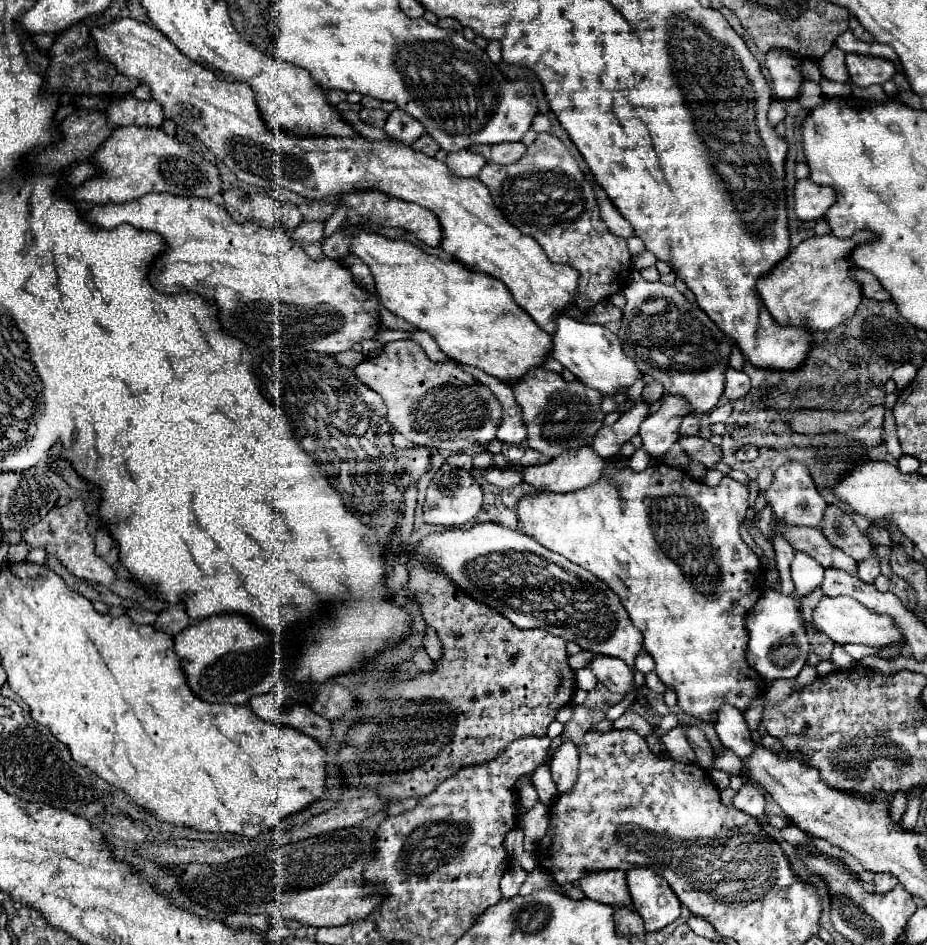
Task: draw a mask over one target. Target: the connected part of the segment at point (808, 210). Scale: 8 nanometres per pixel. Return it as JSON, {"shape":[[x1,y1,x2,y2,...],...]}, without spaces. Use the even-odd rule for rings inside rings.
{"shape":[[797,180,793,188,795,214,799,220,815,220,825,214,825,210,835,202,833,188,819,186,809,180]]}

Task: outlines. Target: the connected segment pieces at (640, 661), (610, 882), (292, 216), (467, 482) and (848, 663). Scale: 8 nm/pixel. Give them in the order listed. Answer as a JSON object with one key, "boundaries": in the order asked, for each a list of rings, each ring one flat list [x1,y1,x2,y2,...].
{"boundaries":[[[641,650,637,656,637,662,635,662,635,668,641,672,653,672,655,662,653,662,653,658,649,658,649,654,645,654,645,650]],[[623,870,585,872,579,880,579,888,591,900,597,900,603,904,631,906,631,898,629,898,629,892,625,886,625,872]],[[283,204,283,208,287,208,287,212,281,216,281,226,285,230,293,230,303,220,303,216,297,212,297,208,293,208,289,204]],[[461,478,457,484,429,486,423,502,423,520,427,524,459,528,471,522,483,506,483,490,473,478]],[[835,646,835,650,833,650,833,654,831,654,831,660,835,662,835,666,839,668,839,670,849,670,853,664,855,664,855,660,841,648,841,646]]]}

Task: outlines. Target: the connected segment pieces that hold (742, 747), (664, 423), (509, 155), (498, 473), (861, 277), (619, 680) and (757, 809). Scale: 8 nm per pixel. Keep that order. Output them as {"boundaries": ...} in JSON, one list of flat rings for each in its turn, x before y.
{"boundaries":[[[723,704,719,708,717,720,715,720,715,730,717,730,721,744,725,748,733,750,739,758,747,758,751,754,751,750,753,750,751,732,749,732,749,726,747,726,741,710,737,710,735,706]],[[663,394,663,406,659,412,651,414,639,428,639,436,643,438,643,450,655,460,663,462,665,454,677,442,677,418,685,416,685,402,681,398,673,398,671,394]],[[503,142,493,146,471,146,475,154,481,154,489,164,513,164,525,154,525,146,521,142]],[[481,468,479,470,485,482,499,486,499,488,511,488,521,482,521,472,517,470,501,470,501,468]],[[851,268,849,274,851,274,851,278,853,278,855,282,861,284,861,292,863,292,865,298,873,298,873,300,891,300,889,294,881,288,879,280,873,278,873,274,869,274,869,272,861,270,861,268]],[[593,656,587,662,587,668,597,676,601,684,605,684,607,690,627,694,633,690,633,672,621,662,619,658,613,656]],[[743,784,741,790,737,792,735,800,733,800,733,806,749,816,755,816,755,818,761,818,765,814,765,796,763,792,753,786,753,784]]]}

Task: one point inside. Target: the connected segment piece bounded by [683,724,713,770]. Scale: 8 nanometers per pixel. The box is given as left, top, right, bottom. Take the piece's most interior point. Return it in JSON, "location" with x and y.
{"location":[694,734]}

